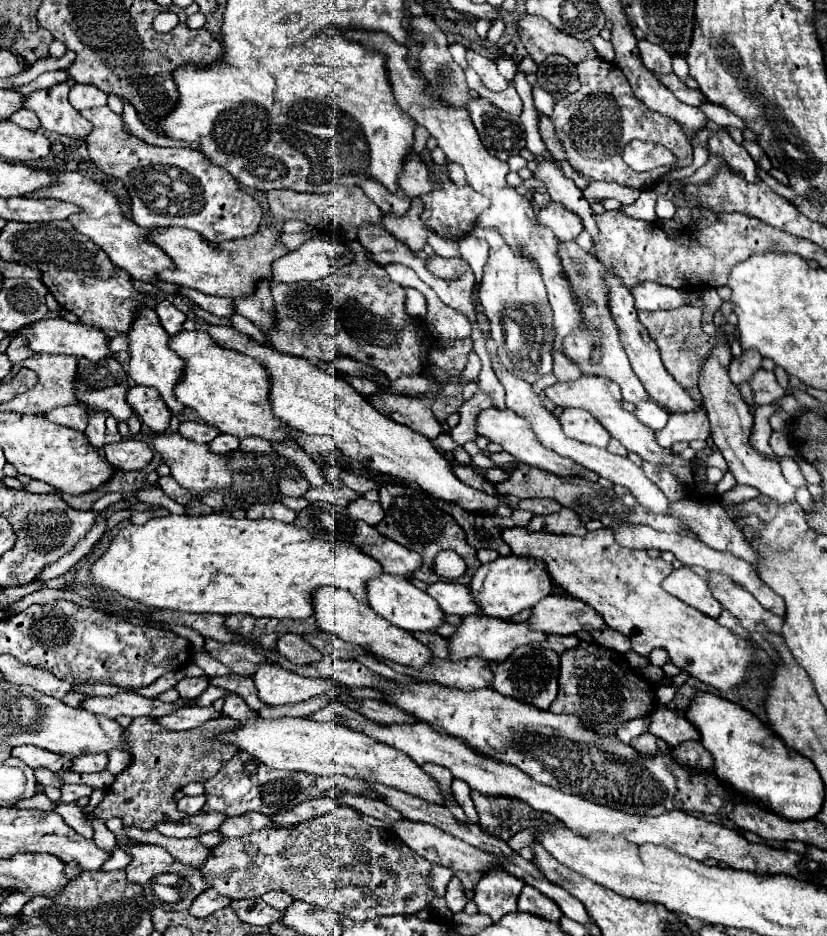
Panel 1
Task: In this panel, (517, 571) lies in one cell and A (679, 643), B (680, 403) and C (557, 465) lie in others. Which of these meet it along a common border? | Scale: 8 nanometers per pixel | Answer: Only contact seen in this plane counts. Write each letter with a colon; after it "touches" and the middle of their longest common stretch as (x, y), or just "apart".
A: touches (537, 561)
B: apart
C: apart

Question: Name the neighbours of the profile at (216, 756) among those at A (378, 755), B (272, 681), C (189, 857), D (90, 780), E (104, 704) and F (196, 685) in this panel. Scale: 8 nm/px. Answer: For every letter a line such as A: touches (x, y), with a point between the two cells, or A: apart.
A: touches (229, 742)
B: apart
C: touches (139, 828)
D: touches (112, 783)
E: touches (146, 716)
F: apart

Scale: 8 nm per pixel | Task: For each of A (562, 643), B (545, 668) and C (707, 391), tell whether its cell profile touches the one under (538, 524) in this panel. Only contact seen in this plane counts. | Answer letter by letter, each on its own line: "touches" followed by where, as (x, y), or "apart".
A: apart
B: apart
C: apart

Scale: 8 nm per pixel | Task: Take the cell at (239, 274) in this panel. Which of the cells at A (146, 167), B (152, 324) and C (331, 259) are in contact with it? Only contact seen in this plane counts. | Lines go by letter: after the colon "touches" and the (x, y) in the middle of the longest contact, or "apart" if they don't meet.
A: touches (204, 237)
B: apart
C: touches (274, 261)

